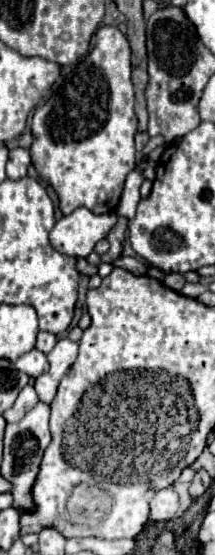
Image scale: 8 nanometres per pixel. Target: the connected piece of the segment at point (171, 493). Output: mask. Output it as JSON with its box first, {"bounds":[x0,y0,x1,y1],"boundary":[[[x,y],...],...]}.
{"bounds":[149,488,179,522],"boundary":[[[165,488],[165,490],[157,490],[153,500],[151,500],[151,514],[149,518],[153,522],[167,522],[177,514],[179,508],[179,496],[173,488]]]}

